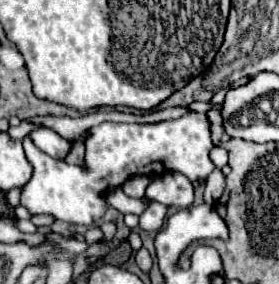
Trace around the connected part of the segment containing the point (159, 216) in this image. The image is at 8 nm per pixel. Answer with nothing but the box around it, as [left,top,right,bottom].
[139,200,167,232]

